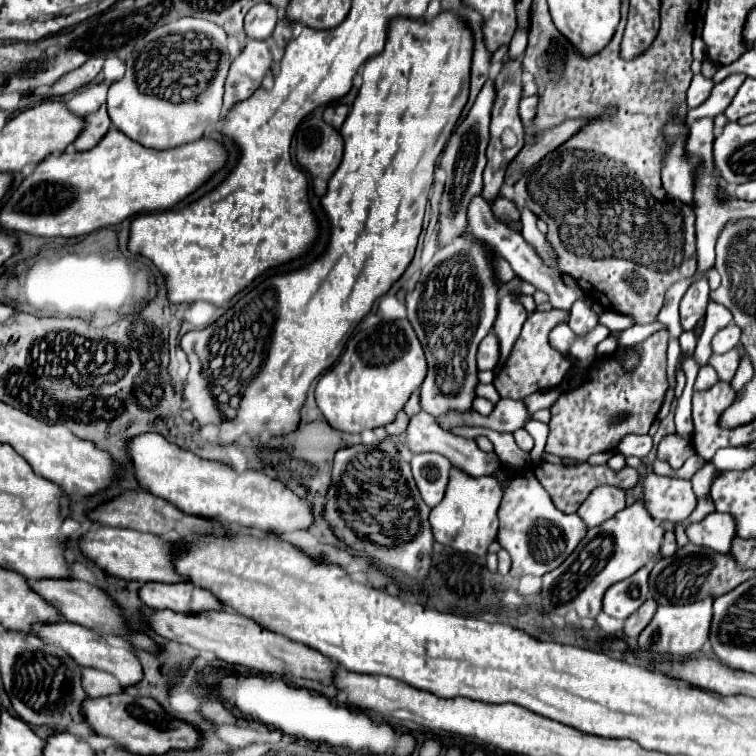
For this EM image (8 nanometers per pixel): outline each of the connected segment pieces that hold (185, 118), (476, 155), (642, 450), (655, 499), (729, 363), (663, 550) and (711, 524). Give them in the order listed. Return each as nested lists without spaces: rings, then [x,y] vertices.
[[[180,18],[168,26],[150,30],[140,42],[136,42],[132,54],[126,60],[126,74],[122,80],[112,82],[108,88],[108,116],[116,128],[134,138],[142,146],[168,150],[186,142],[202,138],[206,126],[216,124],[222,112],[224,80],[230,66],[226,32],[202,18]]]
[[[486,80],[486,84],[482,86],[474,106],[470,108],[468,116],[464,118],[462,124],[458,124],[458,128],[450,134],[444,156],[442,156],[442,166],[448,174],[446,178],[446,190],[442,194],[442,202],[440,202],[440,228],[438,228],[438,246],[446,246],[452,238],[460,236],[468,226],[466,226],[466,208],[472,196],[482,192],[482,174],[486,168],[486,148],[490,142],[490,110],[492,104],[496,100],[496,88],[494,88],[494,80]]]
[[[626,434],[616,450],[624,456],[638,456],[638,458],[644,458],[650,450],[652,450],[652,438],[648,434]]]
[[[646,472],[642,478],[644,508],[656,522],[682,522],[694,512],[698,498],[690,480],[664,478],[654,472]]]
[[[736,350],[728,352],[724,356],[710,356],[708,364],[718,372],[718,378],[722,382],[730,382],[734,378],[734,374],[736,374],[736,368],[738,368],[738,364],[736,364]]]
[[[666,532],[662,546],[660,546],[660,558],[668,558],[668,554],[676,552],[676,540],[674,540],[674,532]]]
[[[712,512],[704,520],[690,524],[686,528],[686,536],[696,546],[726,554],[730,550],[732,538],[736,536],[736,524],[732,522],[730,514]]]

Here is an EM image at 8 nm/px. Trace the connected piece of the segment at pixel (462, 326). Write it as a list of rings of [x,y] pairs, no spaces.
[[[456,238],[446,248],[440,248],[432,260],[422,268],[420,280],[412,294],[406,296],[406,308],[408,308],[408,320],[424,348],[426,360],[428,360],[428,374],[420,388],[420,404],[422,410],[426,410],[432,416],[444,414],[444,410],[456,408],[466,410],[472,406],[474,386],[478,382],[476,374],[476,350],[482,338],[492,330],[492,324],[498,314],[498,286],[494,280],[494,272],[490,268],[490,247],[478,240],[464,240]]]

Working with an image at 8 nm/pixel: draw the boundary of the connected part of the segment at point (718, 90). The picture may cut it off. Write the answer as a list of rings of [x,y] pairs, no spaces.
[[[730,74],[728,78],[724,78],[720,84],[716,84],[710,92],[710,96],[702,102],[702,106],[696,106],[692,110],[688,110],[688,118],[690,120],[700,120],[700,118],[714,118],[718,114],[722,114],[728,104],[732,102],[732,98],[736,96],[738,88],[742,86],[742,74]]]

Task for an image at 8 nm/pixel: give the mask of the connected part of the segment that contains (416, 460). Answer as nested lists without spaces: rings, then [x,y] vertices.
[[[422,452],[412,456],[412,474],[422,500],[434,508],[442,502],[450,478],[450,460],[438,452]]]

